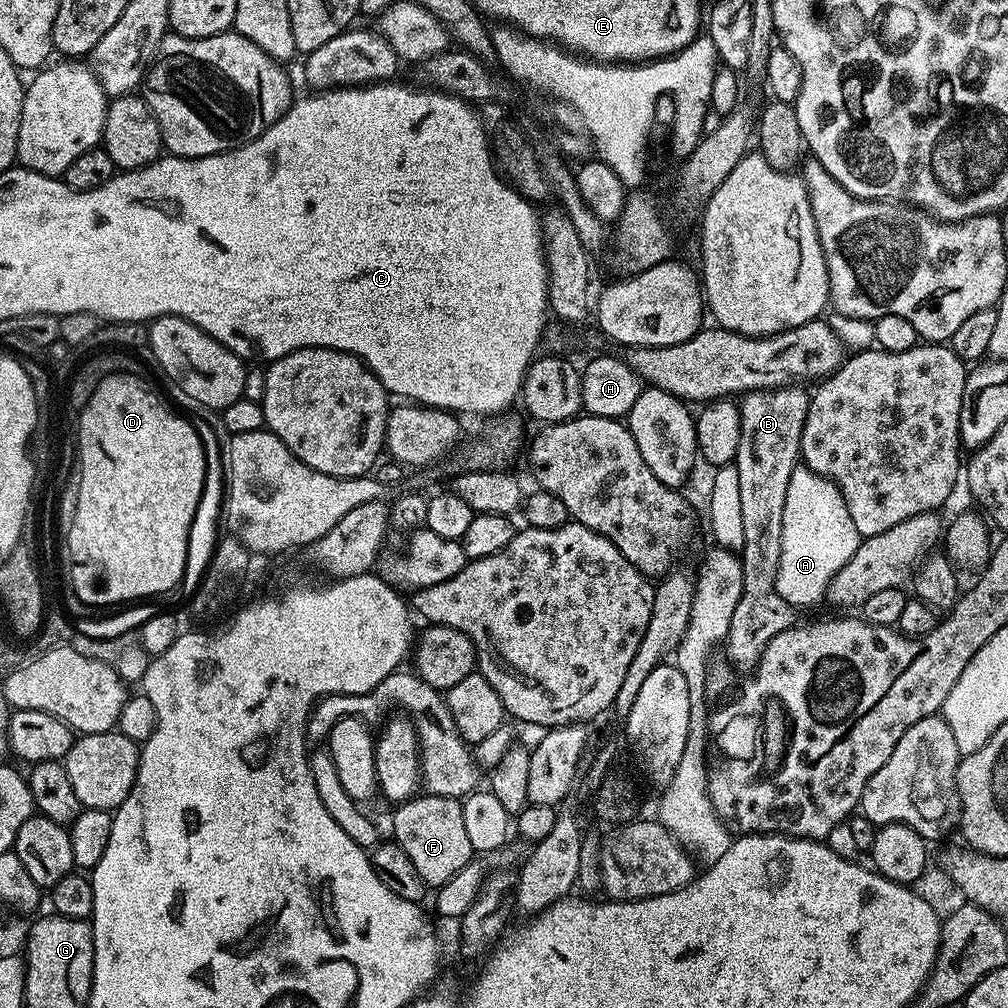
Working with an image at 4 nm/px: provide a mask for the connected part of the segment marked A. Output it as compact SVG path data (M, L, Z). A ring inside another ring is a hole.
M798 466L794 474L790 474L790 486L786 490L786 510L782 518L784 572L778 572L776 579L778 594L796 610L816 604L820 599L823 601L828 583L850 562L861 539L834 481Z

